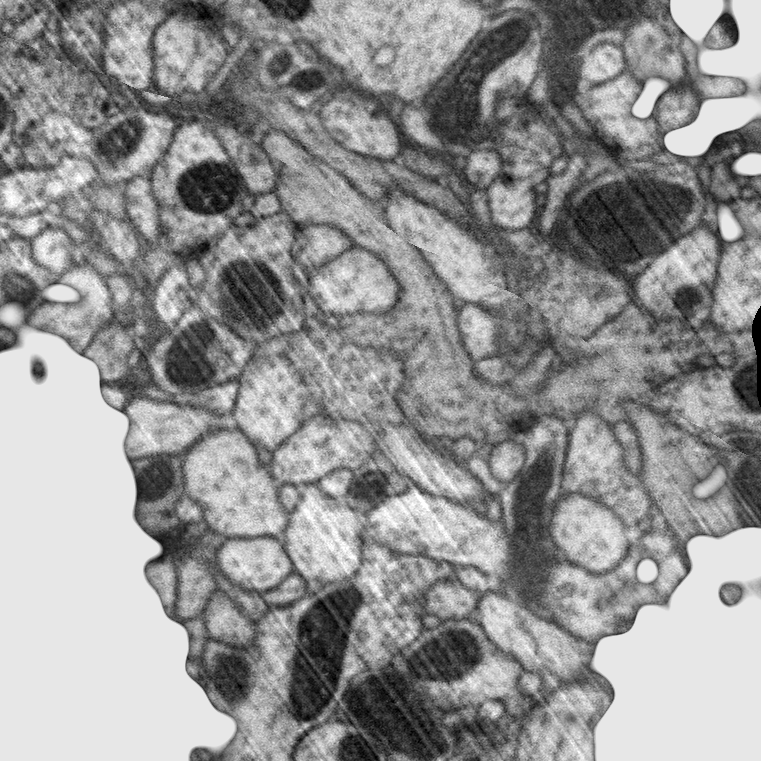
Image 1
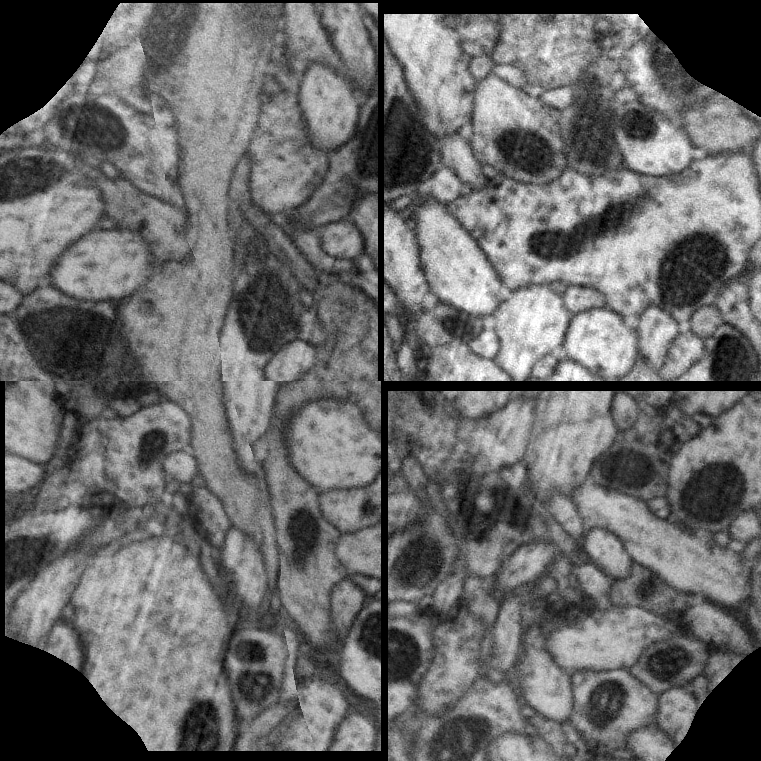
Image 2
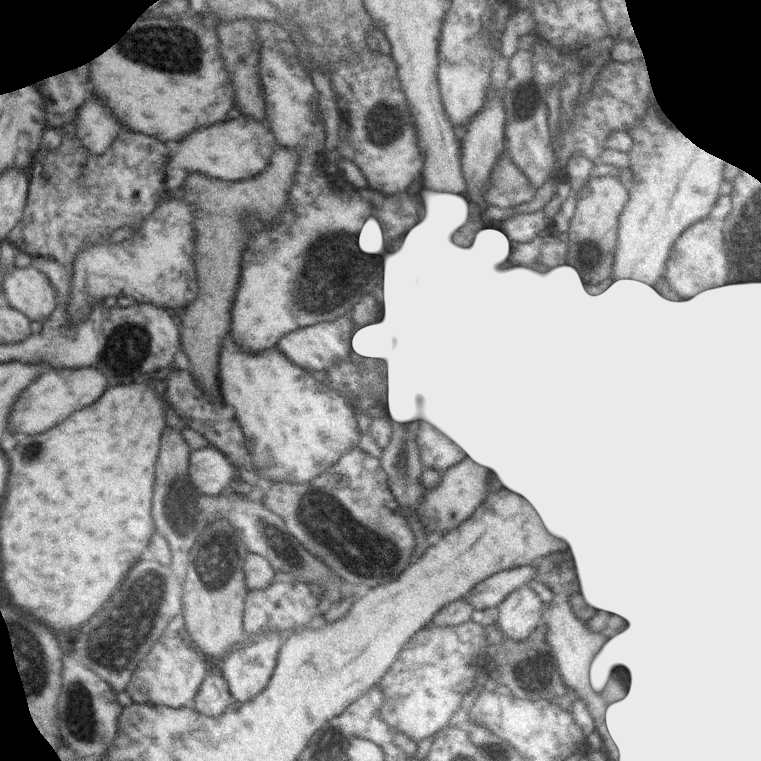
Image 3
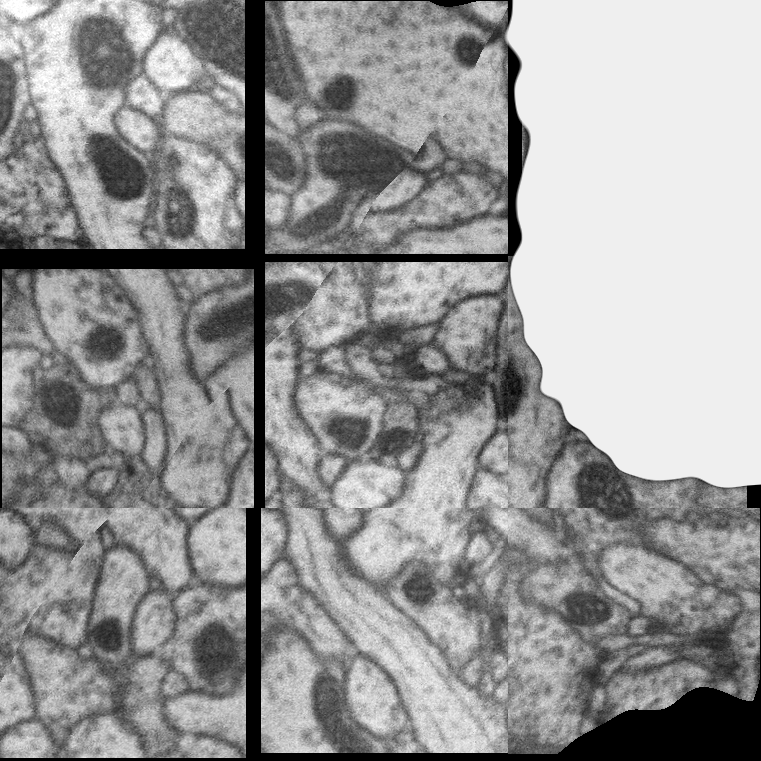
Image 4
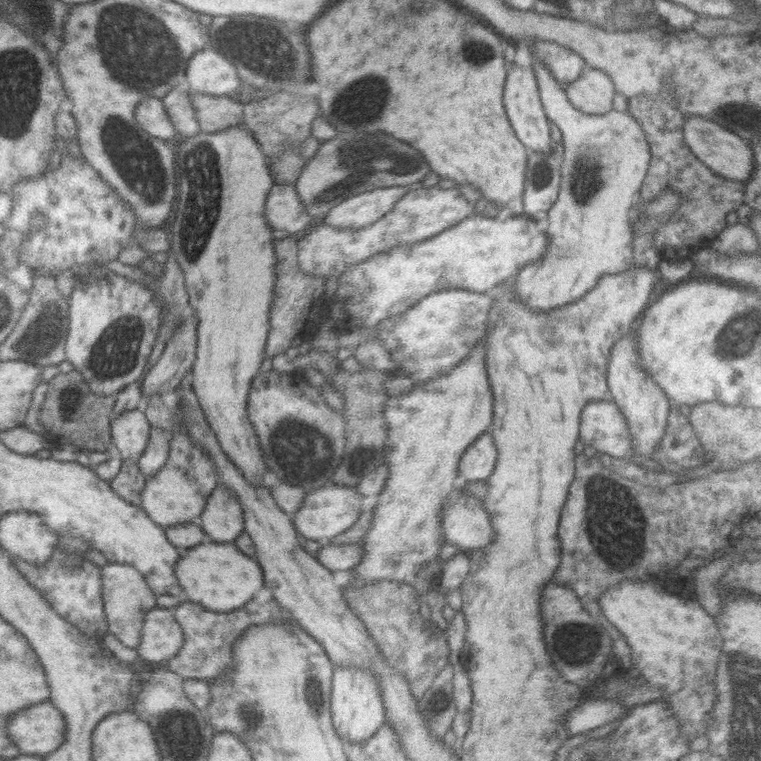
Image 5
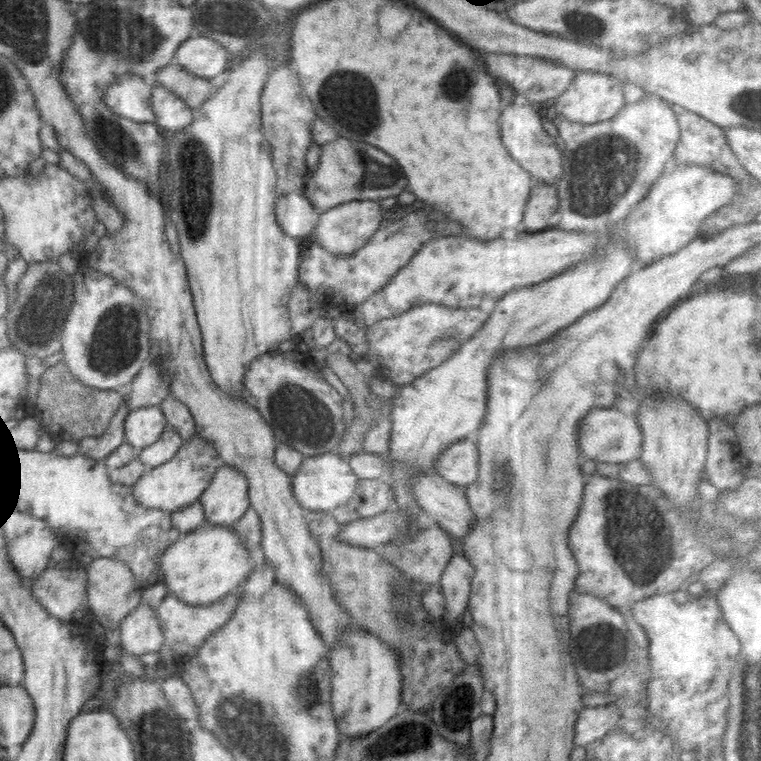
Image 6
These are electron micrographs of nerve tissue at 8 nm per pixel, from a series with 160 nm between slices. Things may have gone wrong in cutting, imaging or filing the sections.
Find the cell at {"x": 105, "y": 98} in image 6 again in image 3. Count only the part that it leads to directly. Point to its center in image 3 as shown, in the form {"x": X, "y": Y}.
{"x": 247, "y": 670}

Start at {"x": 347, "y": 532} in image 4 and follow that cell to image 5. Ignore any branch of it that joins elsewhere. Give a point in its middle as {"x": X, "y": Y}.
{"x": 339, "y": 559}

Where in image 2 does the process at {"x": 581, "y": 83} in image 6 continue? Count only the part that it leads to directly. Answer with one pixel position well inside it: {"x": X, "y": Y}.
{"x": 30, "y": 419}

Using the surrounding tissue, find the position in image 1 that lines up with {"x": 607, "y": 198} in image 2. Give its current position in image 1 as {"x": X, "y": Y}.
{"x": 341, "y": 673}

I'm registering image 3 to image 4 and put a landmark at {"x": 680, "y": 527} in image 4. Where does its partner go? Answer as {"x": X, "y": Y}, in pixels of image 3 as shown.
{"x": 399, "y": 36}

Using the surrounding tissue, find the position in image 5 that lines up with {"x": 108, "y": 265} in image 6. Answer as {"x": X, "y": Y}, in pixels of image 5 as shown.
{"x": 115, "y": 281}

